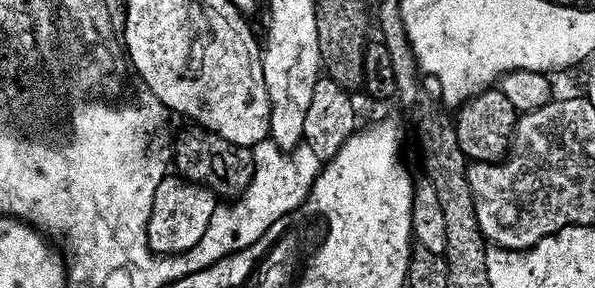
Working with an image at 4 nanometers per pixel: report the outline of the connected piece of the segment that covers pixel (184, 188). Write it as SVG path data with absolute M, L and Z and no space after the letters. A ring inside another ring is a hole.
M165 176L154 192L154 204L148 221L148 248L157 256L184 254L198 240L210 224L218 205L217 195L196 182L186 182L179 176Z

